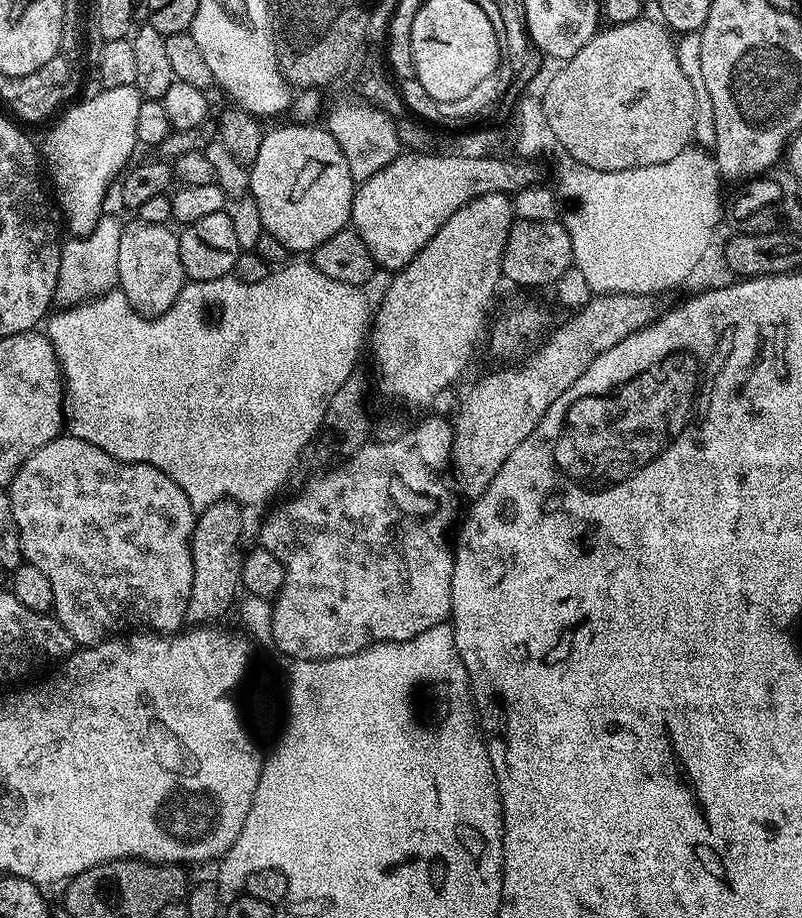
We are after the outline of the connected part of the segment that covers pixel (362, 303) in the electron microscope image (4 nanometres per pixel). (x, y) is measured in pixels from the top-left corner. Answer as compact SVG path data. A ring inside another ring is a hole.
M311 262L304 264L285 263L283 266L277 267L275 270L269 271L266 278L262 278L262 282L254 282L253 284L245 284L243 280L235 275L229 274L222 278L214 278L213 280L194 280L185 283L184 289L178 294L178 298L174 302L174 306L170 306L170 310L166 310L161 316L145 318L139 312L135 312L128 305L126 294L119 290L107 291L103 294L94 295L75 306L61 307L61 312L53 311L47 317L46 335L52 349L56 355L56 360L60 364L60 375L64 382L64 423L66 425L67 435L74 438L82 438L86 442L90 442L90 446L98 446L98 450L102 450L106 454L110 454L115 460L121 460L127 464L149 464L158 470L162 470L174 482L178 482L178 486L186 494L186 498L190 498L193 509L203 510L208 508L214 502L219 500L235 500L241 506L247 504L264 504L284 483L288 480L288 475L292 472L292 467L300 460L300 451L304 447L311 445L317 439L322 422L326 418L326 406L330 406L330 398L334 398L334 394L338 394L338 386L342 386L342 382L346 382L346 378L350 378L357 371L356 359L360 356L360 347L365 347L366 337L370 332L370 304L368 308L368 300L363 296L361 289L355 284L347 284L346 282L334 282L334 278L326 278L326 274L322 274L322 270L318 270ZM207 308L213 308L217 312L216 320L204 320L204 311Z

